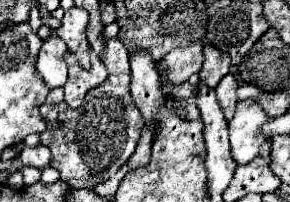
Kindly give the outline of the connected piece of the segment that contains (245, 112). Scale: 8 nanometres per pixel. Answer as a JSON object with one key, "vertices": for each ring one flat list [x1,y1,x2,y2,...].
{"vertices":[[254,99,238,101,236,113,230,121,232,155,238,165,246,165,260,155,260,147,268,139,268,135,262,133,262,125,268,123,268,119,272,117,266,115]]}

